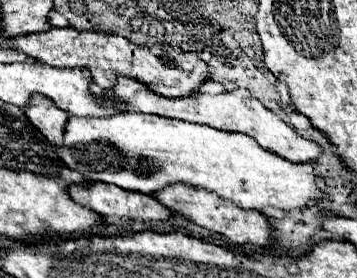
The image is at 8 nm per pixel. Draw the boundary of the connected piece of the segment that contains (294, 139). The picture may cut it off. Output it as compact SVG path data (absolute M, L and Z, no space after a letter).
M122 77L118 79L118 85L110 91L104 91L106 95L114 99L126 99L134 111L142 113L152 113L160 117L172 117L172 119L182 119L182 121L192 121L192 123L204 123L222 131L240 131L246 135L252 135L260 147L268 151L276 151L284 159L292 163L310 163L320 157L322 147L316 141L308 141L300 137L290 125L286 125L276 113L266 109L248 89L234 89L230 93L220 93L220 95L206 95L206 93L196 93L186 99L170 99L164 95L158 95L152 91L148 85L132 79L132 77Z

